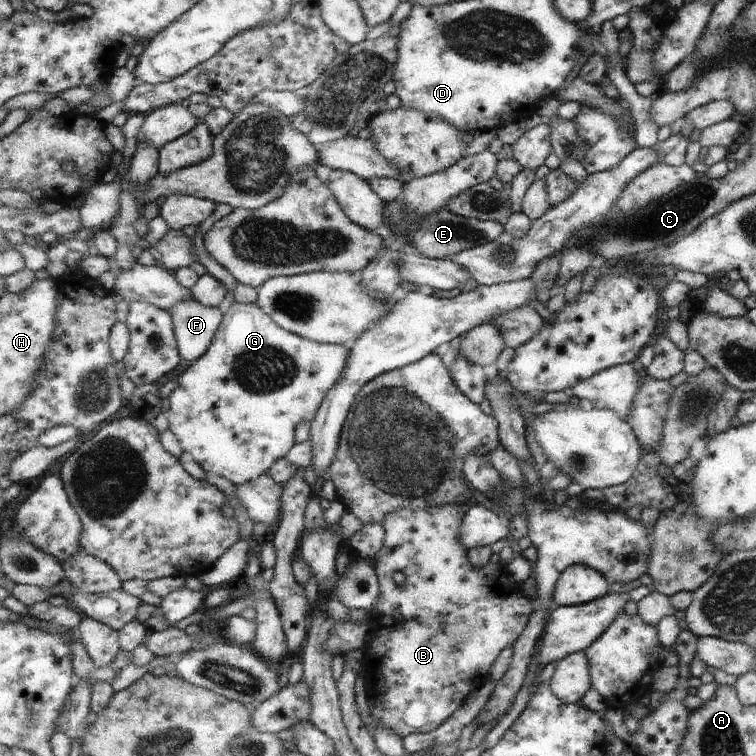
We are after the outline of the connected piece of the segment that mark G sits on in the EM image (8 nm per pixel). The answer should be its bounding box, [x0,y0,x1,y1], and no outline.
[168,303,350,487]

